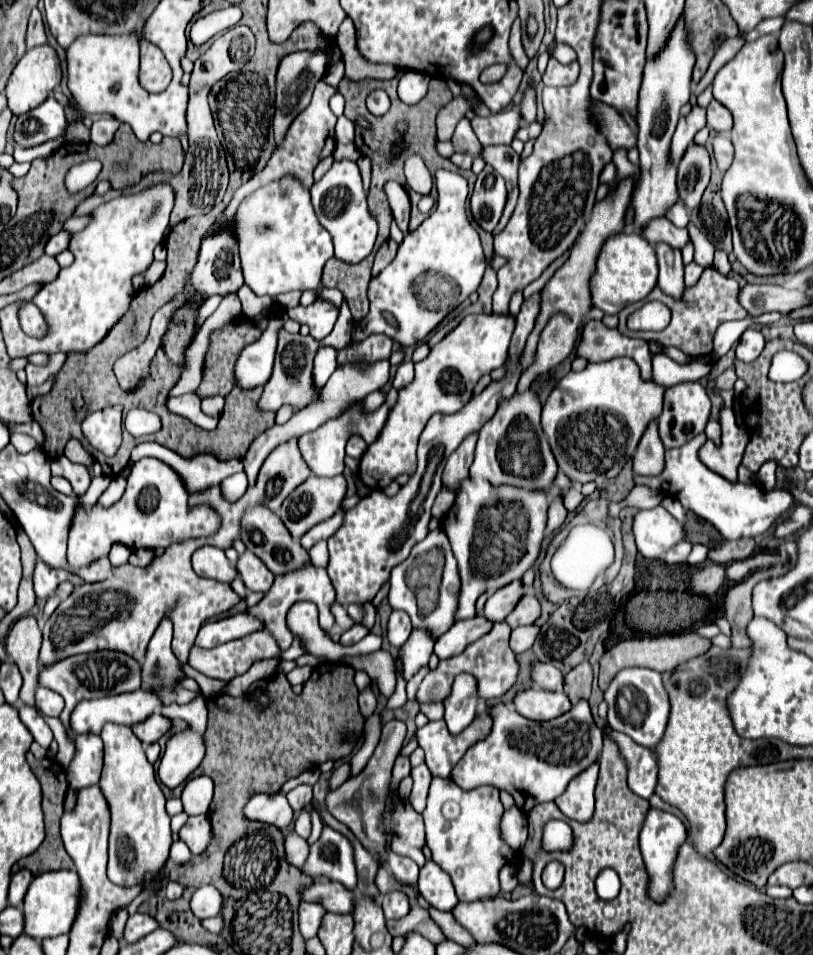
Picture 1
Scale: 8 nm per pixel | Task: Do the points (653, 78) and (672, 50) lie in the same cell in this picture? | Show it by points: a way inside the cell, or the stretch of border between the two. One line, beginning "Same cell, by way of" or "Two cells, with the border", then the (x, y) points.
Same cell, by way of (661, 65)

